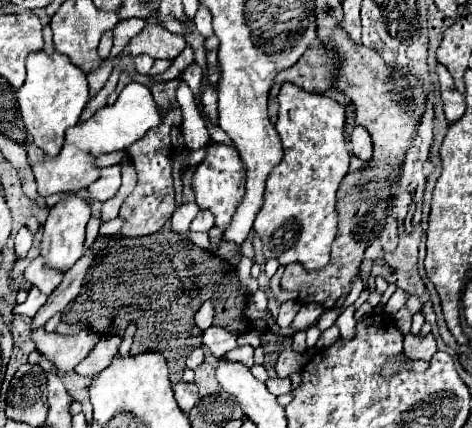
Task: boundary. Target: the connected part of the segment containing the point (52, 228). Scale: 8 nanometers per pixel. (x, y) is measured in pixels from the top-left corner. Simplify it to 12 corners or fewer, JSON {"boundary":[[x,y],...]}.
{"boundary":[[76,193],[48,213],[40,255],[68,271],[84,253],[90,203]]}

